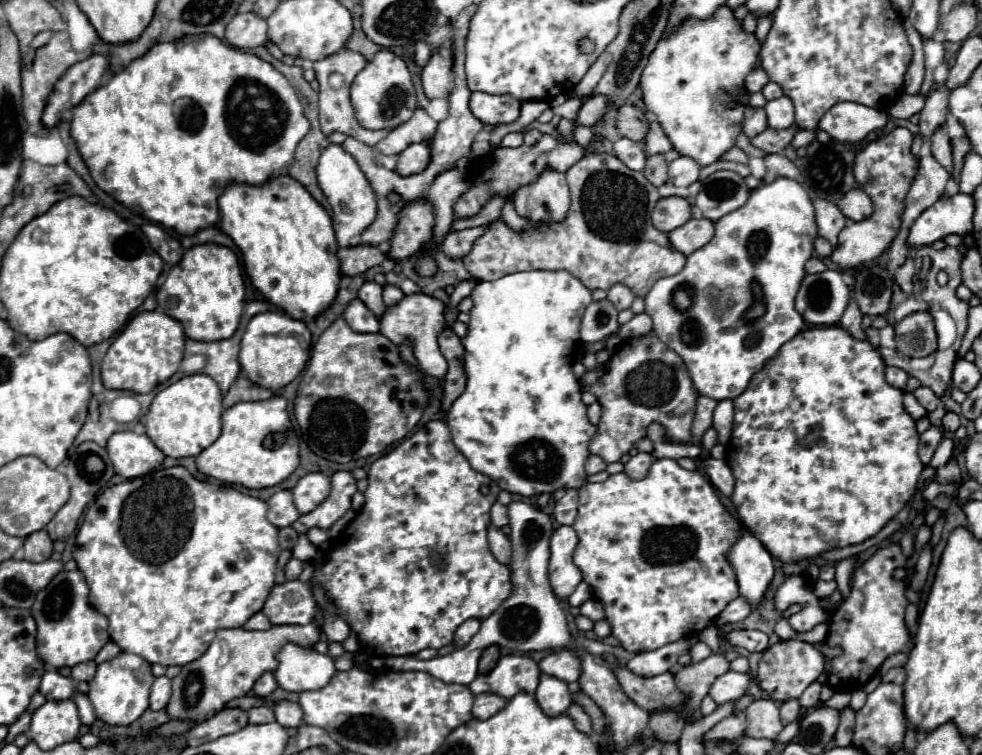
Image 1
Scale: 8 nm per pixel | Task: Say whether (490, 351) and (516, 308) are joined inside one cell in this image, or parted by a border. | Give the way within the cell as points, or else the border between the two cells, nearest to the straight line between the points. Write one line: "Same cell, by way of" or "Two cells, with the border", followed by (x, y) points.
Same cell, by way of (502, 336)

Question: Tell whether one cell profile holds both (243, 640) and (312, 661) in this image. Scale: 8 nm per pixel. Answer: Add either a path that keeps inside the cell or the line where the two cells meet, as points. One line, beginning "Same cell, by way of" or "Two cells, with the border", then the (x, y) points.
Two cells, with the border (274, 672), (279, 666), (277, 655), (285, 645), (294, 643), (305, 649), (313, 648)

